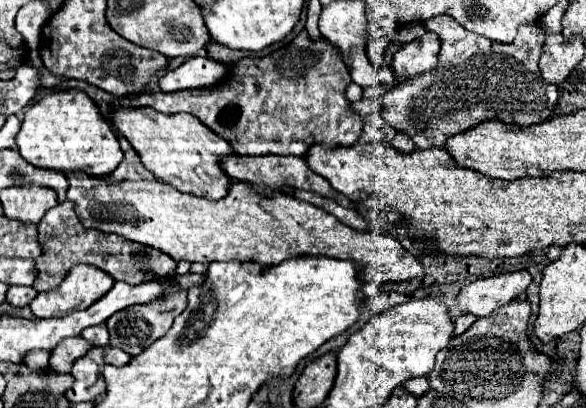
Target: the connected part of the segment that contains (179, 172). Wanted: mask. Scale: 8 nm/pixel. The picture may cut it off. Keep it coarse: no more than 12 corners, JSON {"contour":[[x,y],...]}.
{"contour":[[189,113],[107,115],[143,165],[183,193],[229,193],[233,147]]}

